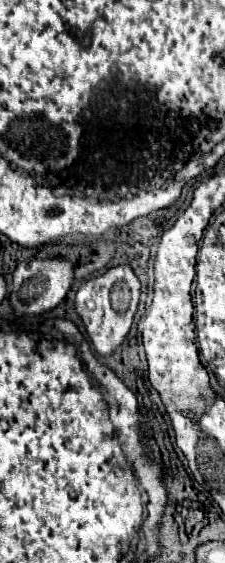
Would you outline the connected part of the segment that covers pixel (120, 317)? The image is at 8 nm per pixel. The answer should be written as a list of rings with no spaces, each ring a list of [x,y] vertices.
[[[121,264],[121,266],[109,268],[107,272],[103,272],[97,278],[87,280],[77,290],[75,312],[83,320],[97,354],[111,356],[121,346],[125,336],[129,334],[131,322],[133,322],[133,316],[135,316],[137,304],[139,304],[139,286],[141,286],[139,278],[133,274],[133,270],[125,264]]]

